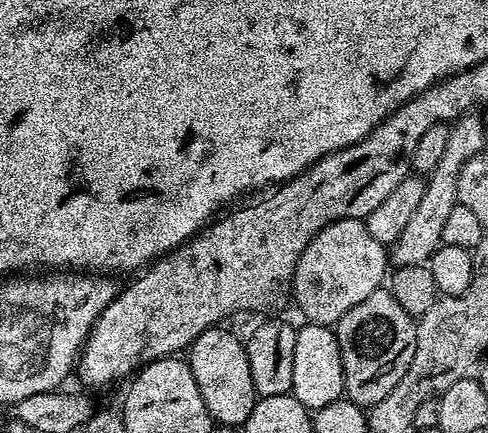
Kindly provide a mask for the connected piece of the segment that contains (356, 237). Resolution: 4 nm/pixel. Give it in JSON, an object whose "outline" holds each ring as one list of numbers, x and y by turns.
{"outline":[[345,218,339,222,331,222,304,248,304,252,298,258,294,269,292,283,292,302,298,305,298,310,303,314,307,323,315,326,333,327,348,312,348,308,356,308,360,300,372,296,387,281,388,250,380,240,368,232,365,221,360,218]]}

